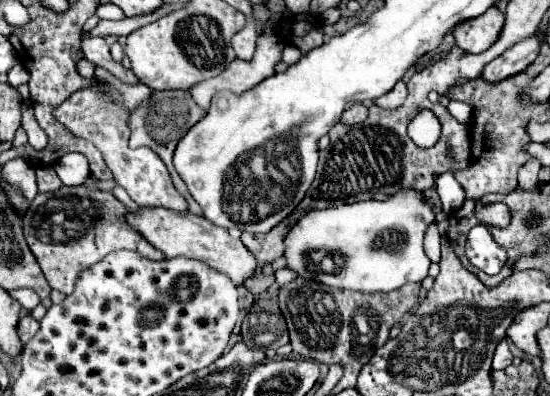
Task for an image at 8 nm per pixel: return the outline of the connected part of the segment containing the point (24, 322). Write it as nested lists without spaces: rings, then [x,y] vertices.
[[[31,314],[19,320],[19,338],[23,344],[27,344],[37,332],[39,332],[39,322]]]

